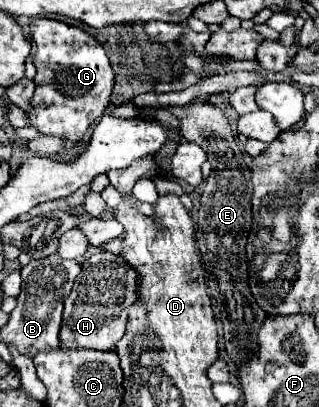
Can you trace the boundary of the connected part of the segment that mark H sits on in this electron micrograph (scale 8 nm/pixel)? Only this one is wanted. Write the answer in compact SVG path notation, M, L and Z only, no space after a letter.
M99 252L81 264L81 274L75 278L73 290L65 300L61 342L67 348L93 348L93 350L113 350L125 334L127 312L137 300L139 276L123 256Z

